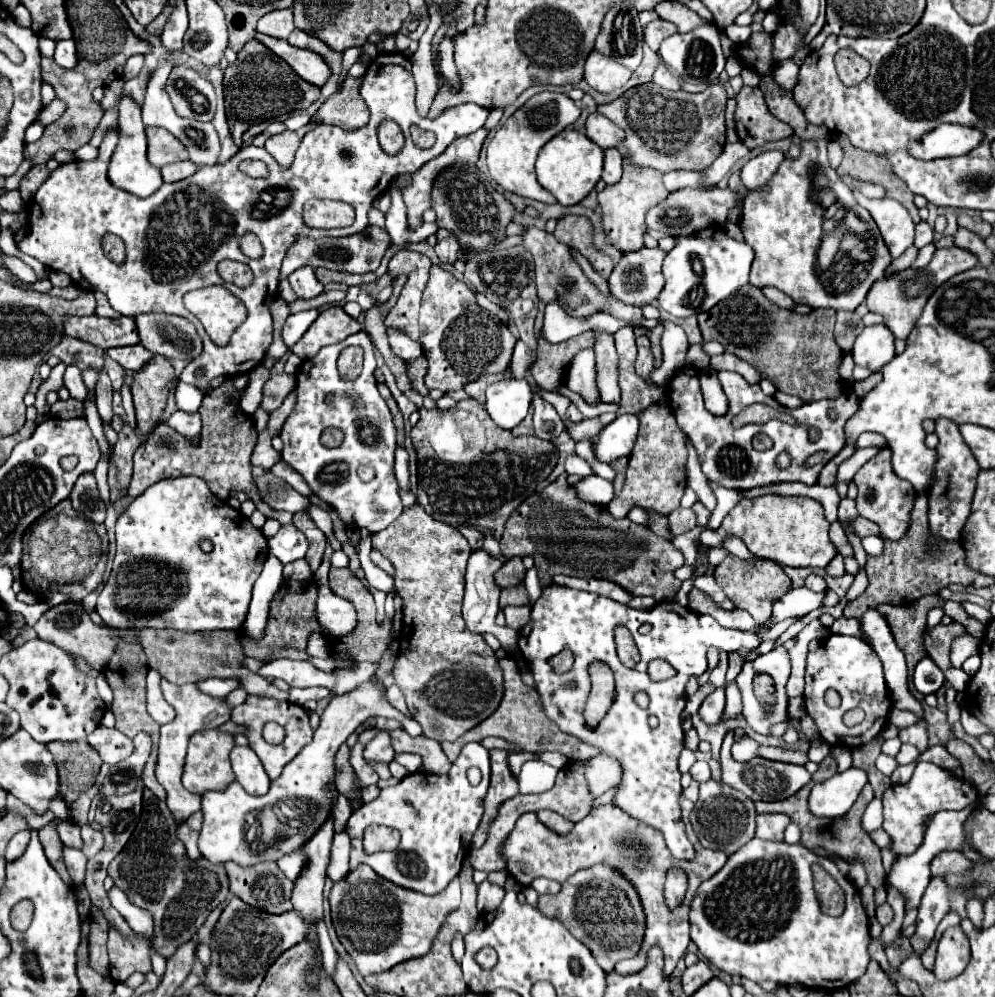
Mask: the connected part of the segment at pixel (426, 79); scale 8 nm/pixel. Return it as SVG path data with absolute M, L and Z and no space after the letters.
M429 7L430 23L427 30L420 38L420 46L418 50L412 54L412 74L416 78L416 86L418 86L418 94L416 94L416 108L420 116L426 116L432 100L436 96L436 74L432 70L432 38L437 30L440 28L442 22L439 15L438 7Z

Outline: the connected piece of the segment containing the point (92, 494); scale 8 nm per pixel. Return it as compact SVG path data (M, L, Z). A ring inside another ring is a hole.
M82 474L70 494L70 502L72 508L82 514L86 520L94 522L94 524L102 524L106 518L106 504L102 500L98 500L98 488L96 488L96 480L94 474Z

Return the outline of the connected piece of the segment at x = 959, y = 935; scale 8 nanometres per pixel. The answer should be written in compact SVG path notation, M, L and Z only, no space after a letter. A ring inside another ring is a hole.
M952 926L944 932L938 942L938 956L934 964L934 974L940 980L950 980L964 972L970 960L970 942L960 926Z

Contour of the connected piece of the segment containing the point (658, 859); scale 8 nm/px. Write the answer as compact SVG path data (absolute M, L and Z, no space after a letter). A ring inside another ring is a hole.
M684 796L680 798L680 810L682 810L682 822L686 824L686 836L688 840L694 844L696 856L694 860L676 860L672 858L672 854L666 848L666 842L662 838L662 832L654 830L652 826L646 826L644 822L636 822L632 820L628 814L624 814L618 806L614 804L602 804L596 810L592 810L588 816L580 822L574 824L573 831L569 836L556 834L554 830L548 830L534 812L526 812L522 814L522 818L516 822L516 828L512 830L512 834L508 836L506 844L504 844L504 856L508 860L508 870L512 874L512 878L520 884L520 886L530 886L534 878L552 878L556 882L566 882L572 874L576 874L578 870L596 866L596 864L606 864L618 872L622 872L628 882L636 888L638 898L642 898L642 908L646 914L646 932L644 932L644 942L642 948L638 952L636 958L632 960L622 960L616 964L616 970L620 974L634 974L640 972L644 962L646 962L646 952L650 946L658 944L664 950L666 956L666 966L664 966L664 978L670 978L676 962L686 954L686 948L690 944L690 924L688 924L688 912L690 912L690 902L696 894L696 888L700 886L702 880L708 880L710 876L714 876L714 872L718 872L724 862L726 862L726 854L720 850L706 850L700 846L690 822L688 822L688 814L694 808L694 802L686 800ZM672 866L680 866L686 874L688 874L688 892L684 898L684 904L678 906L676 910L668 910L664 904L664 880L666 880L666 872Z

